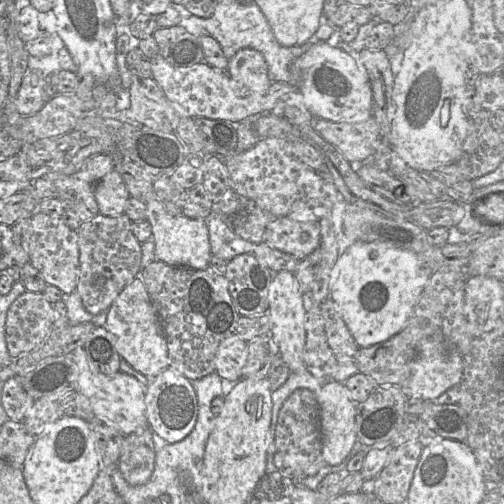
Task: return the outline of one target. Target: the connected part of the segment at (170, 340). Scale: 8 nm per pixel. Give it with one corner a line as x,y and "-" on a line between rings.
155,260
140,271
164,333
168,365
190,381
215,372
219,344
234,334
239,320
224,275
211,267
195,270

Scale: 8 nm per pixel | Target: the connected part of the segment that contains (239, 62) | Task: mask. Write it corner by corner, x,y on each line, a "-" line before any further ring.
250,48
239,50
229,59
226,73
237,84
258,94
264,94
272,83
264,57

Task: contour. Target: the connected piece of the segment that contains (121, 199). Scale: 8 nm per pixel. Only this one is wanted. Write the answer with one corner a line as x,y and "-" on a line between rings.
111,170
93,188
99,214
116,217
124,214
125,205
130,197
126,185
116,170

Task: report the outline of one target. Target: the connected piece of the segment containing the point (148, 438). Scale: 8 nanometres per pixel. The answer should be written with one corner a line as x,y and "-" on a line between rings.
147,427
143,431
124,437
117,468
129,485
143,485
153,473
155,465
153,434

